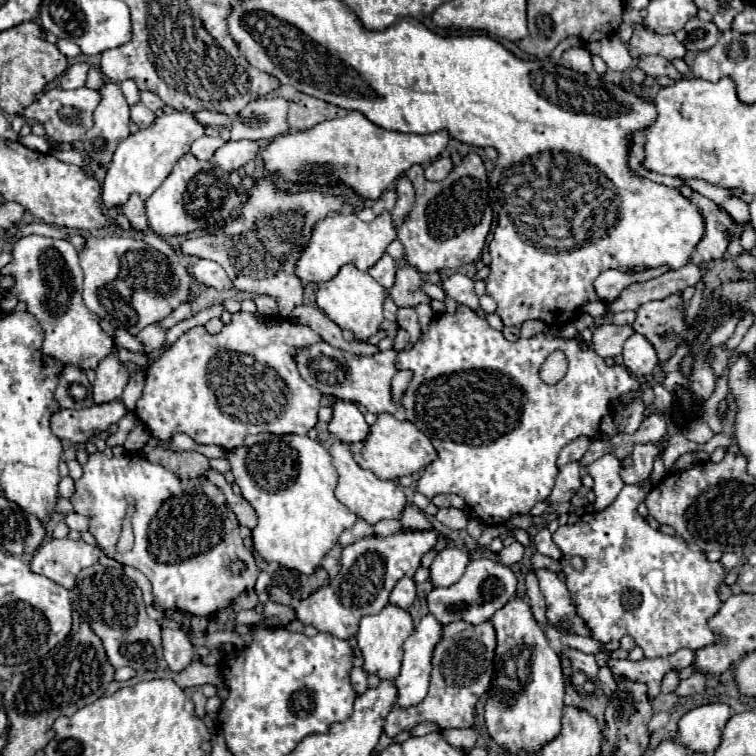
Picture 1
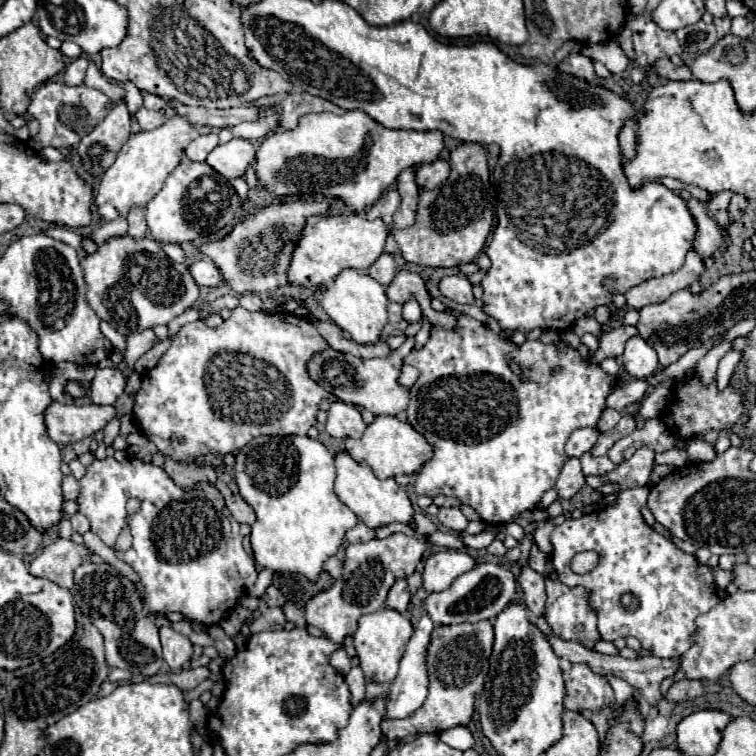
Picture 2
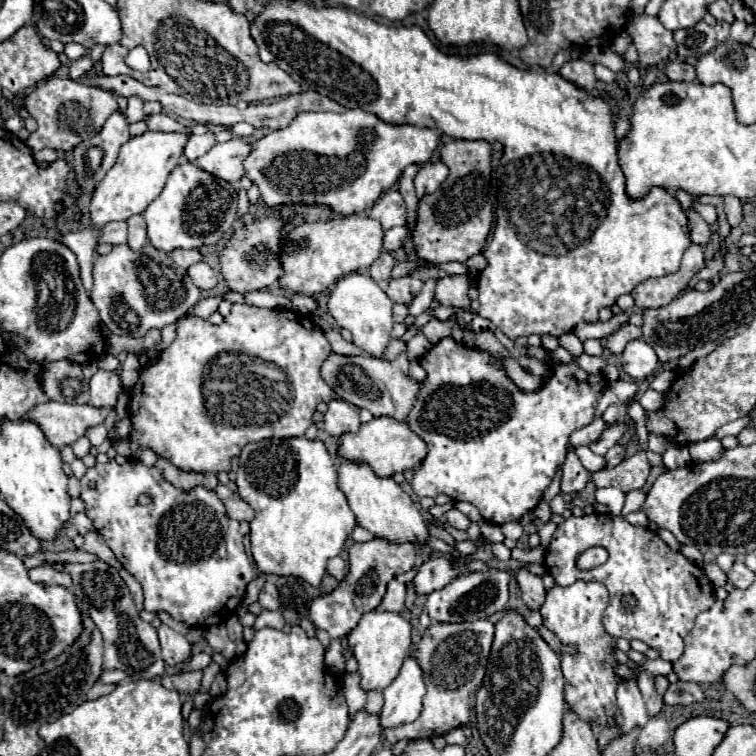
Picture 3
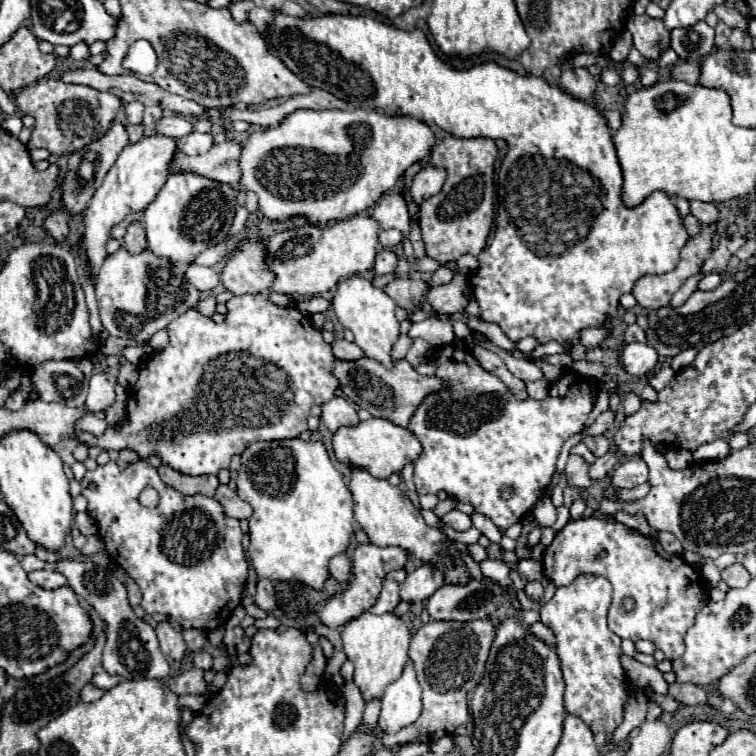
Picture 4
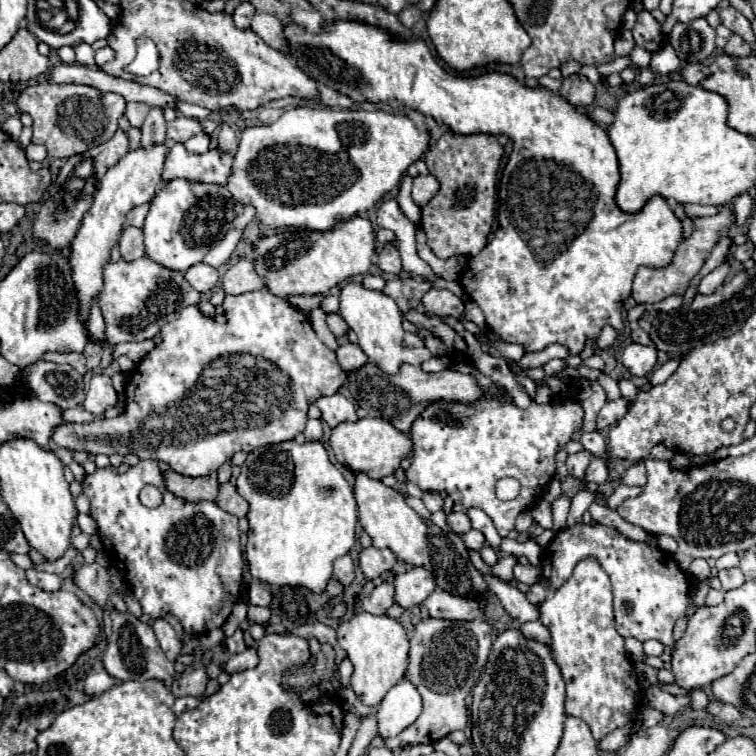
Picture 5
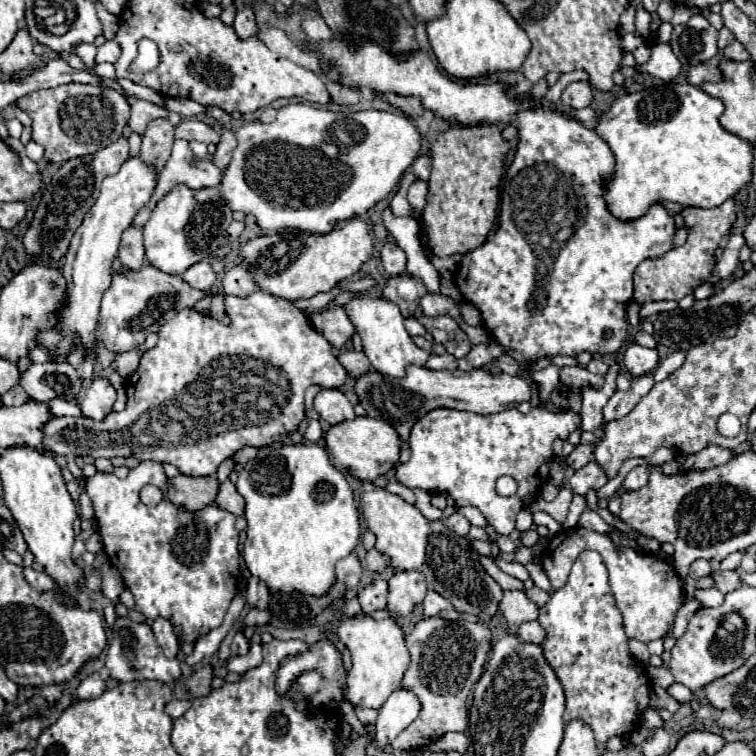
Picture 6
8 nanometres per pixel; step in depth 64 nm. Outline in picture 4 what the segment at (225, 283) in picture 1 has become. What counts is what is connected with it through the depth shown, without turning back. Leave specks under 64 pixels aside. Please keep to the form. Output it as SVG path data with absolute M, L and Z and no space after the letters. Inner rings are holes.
M190 264L186 268L186 280L200 292L210 292L218 286L220 278L218 272L214 268L208 266L198 266L198 264Z

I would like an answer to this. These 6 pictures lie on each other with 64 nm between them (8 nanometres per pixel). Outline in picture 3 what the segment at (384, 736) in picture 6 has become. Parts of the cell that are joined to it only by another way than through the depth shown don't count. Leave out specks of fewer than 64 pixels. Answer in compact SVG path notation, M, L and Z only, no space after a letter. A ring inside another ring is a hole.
M412 654L402 664L398 678L382 692L384 706L380 712L382 728L396 728L400 724L414 722L422 712L424 682L422 672Z

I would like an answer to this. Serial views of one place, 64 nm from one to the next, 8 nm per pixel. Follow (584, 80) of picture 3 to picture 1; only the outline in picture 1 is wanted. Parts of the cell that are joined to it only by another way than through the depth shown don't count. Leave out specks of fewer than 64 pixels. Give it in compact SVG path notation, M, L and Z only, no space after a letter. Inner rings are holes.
M584 48L566 50L560 58L560 64L564 68L570 68L570 70L576 70L582 74L592 74L592 58L590 58L588 50L584 50Z

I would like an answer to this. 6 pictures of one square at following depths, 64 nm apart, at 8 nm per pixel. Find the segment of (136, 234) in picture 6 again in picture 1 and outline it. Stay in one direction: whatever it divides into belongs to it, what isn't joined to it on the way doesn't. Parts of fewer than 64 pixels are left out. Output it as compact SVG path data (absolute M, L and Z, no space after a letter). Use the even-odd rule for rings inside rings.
M132 196L132 200L128 200L128 204L122 210L126 214L126 218L132 224L132 230L146 230L148 228L148 220L144 214L144 202L138 196Z

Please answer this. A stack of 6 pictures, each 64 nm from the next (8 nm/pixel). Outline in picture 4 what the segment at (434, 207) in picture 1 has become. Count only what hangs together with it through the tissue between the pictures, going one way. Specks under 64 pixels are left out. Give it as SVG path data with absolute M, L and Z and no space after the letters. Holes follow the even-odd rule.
M448 136L440 144L436 144L430 152L430 164L436 168L444 168L448 172L444 188L438 196L432 196L420 204L420 228L426 244L426 254L440 264L454 262L462 254L478 256L486 246L486 238L492 228L492 210L494 210L494 162L498 158L498 148L492 138L456 138Z

